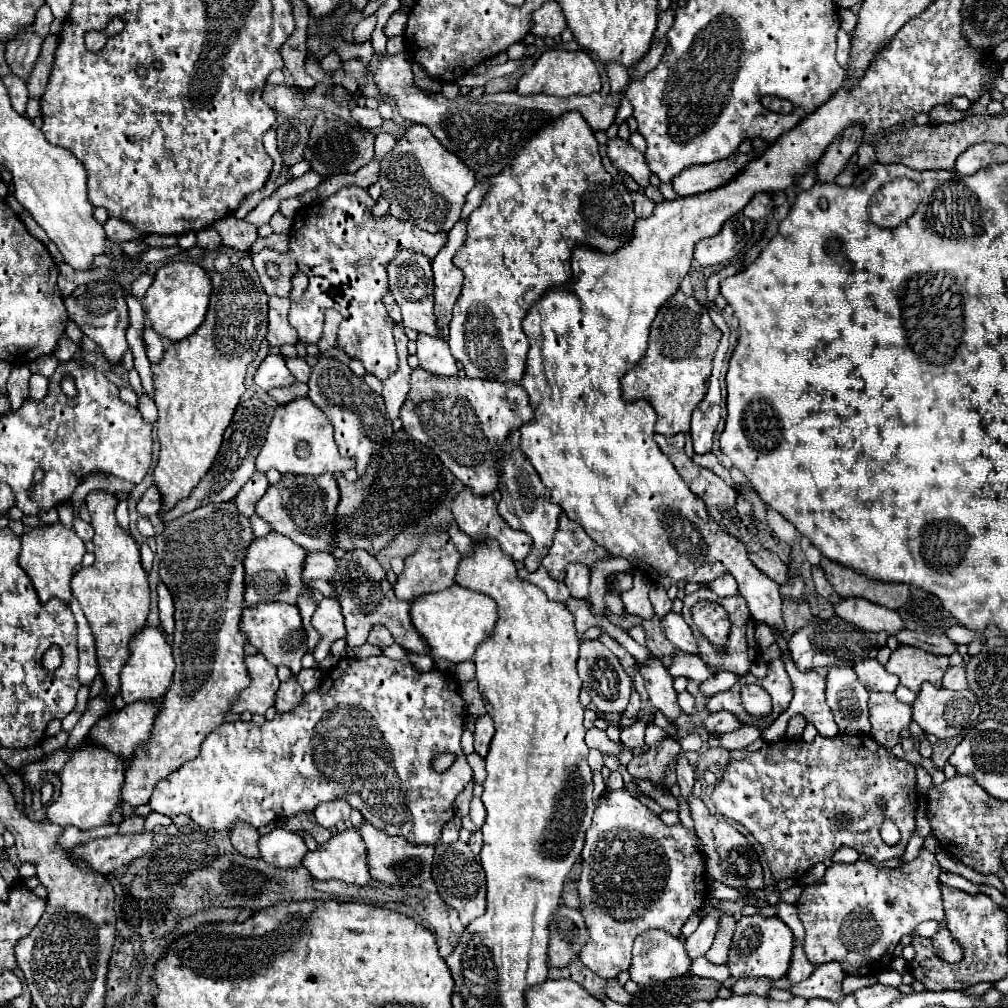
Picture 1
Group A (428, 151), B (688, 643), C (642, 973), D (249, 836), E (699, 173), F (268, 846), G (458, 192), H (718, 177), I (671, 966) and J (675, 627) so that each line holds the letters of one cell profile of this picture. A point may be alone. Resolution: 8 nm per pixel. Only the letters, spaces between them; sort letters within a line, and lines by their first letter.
A G
B J
C I
D
E H
F

